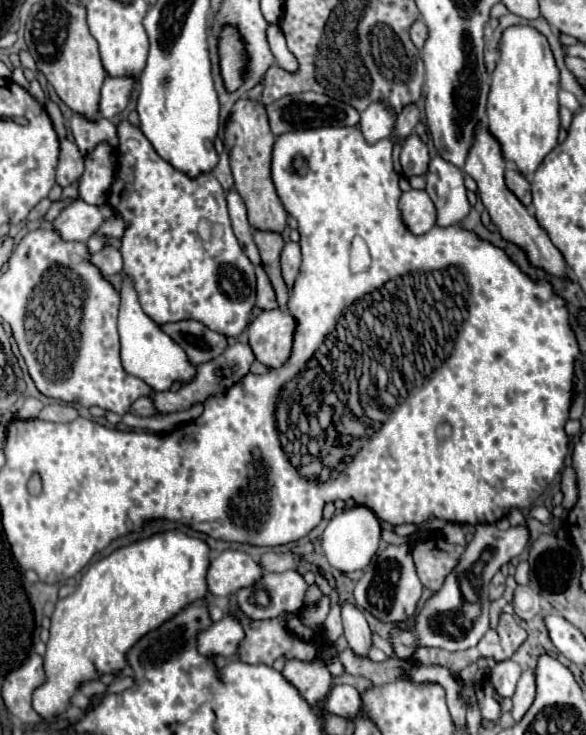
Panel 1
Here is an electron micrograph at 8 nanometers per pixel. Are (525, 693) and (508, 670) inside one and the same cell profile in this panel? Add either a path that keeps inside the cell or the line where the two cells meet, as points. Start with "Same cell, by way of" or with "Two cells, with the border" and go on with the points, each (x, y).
Two cells, with the border (510, 700), (512, 696), (515, 694), (517, 683), (519, 682), (519, 679), (522, 675), (522, 670)

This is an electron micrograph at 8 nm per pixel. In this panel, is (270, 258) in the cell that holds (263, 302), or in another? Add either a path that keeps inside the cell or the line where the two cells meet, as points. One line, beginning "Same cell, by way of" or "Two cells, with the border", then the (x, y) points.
Two cells, with the border (261, 264), (263, 264), (263, 267), (266, 269), (267, 275), (269, 276), (271, 283), (273, 284), (279, 307)

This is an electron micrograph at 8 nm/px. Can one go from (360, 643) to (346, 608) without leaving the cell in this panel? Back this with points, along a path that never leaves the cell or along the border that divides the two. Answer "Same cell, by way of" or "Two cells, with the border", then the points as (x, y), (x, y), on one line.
Same cell, by way of (352, 626)

